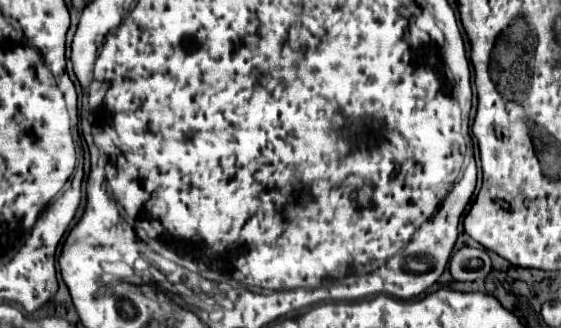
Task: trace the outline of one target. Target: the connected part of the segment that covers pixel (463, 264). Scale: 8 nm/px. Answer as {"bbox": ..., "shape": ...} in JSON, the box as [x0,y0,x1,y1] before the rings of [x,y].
{"bbox":[449,246,491,282],"shape":[[[463,246],[451,256],[449,270],[451,270],[451,276],[461,282],[485,278],[491,272],[491,258],[483,248]]]}

